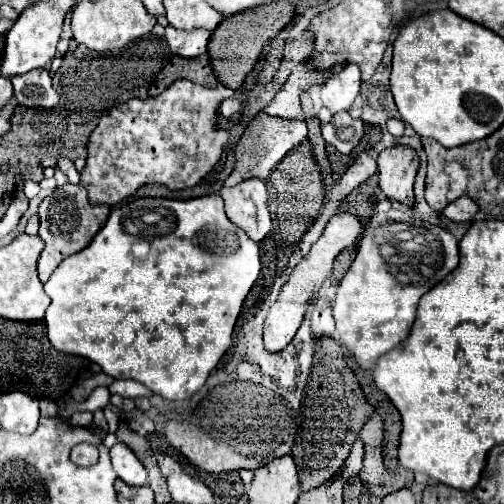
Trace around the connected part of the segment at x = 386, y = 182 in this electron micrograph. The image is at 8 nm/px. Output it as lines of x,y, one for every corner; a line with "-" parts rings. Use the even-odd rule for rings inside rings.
394,145
378,155
378,183
388,199
414,205
414,177
420,159
412,147

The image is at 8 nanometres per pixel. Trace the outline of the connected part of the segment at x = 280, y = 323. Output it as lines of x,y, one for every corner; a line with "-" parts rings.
340,211
330,219
330,223
326,225
324,233
322,233
322,237
318,239
318,243
314,243
310,253
302,259
302,263
298,267
294,267
294,271
292,271
290,279
286,281
286,285
282,287
276,303
268,309
266,323
264,323
264,345
266,345
268,351
274,351
274,353
282,351
292,341
294,333
298,331
298,327
300,327
300,323
304,319
304,313
306,313
306,309
310,305
310,299
318,293
318,289
322,287
324,279
330,275
336,255
342,249
354,245
356,239
362,235
362,229
364,227
358,221
358,217
354,217
348,211

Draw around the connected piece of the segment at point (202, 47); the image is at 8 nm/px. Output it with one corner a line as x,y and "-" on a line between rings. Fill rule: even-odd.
166,27
164,39
168,43
168,49
172,55
182,55
182,57
198,57
206,53
206,45
210,39
210,33
204,29
196,31
180,31
174,27

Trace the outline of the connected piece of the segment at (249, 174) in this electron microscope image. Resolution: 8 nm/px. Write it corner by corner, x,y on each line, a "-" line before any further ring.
260,111
246,127
244,135
240,137
234,153
236,153
236,167
230,173
230,177
224,181
224,187
234,187
246,179
258,177
258,179
268,179
268,175
276,169
276,165
284,159
284,155
300,145
308,137
308,129
304,121
290,121
282,117
272,117

